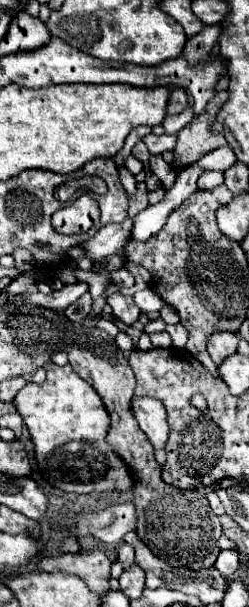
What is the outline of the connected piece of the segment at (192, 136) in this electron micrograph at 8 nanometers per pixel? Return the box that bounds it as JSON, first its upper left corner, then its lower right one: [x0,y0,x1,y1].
[171,92,227,172]

